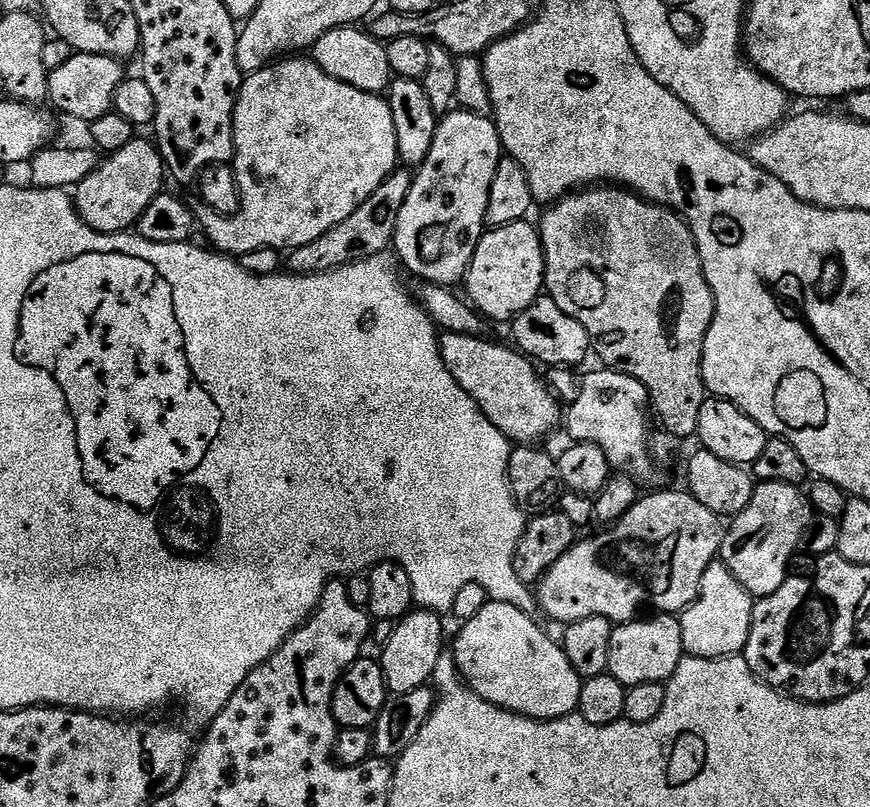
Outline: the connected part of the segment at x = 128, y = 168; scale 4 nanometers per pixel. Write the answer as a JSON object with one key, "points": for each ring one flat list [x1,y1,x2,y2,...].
{"points":[[134,138,122,150,111,153,107,158,101,159,97,163,96,170,90,173,74,189,74,203,76,212,96,232,128,232,142,218,142,210,154,202,154,198,165,191,166,169,164,160,160,157,160,149,156,147,151,139,140,140]]}

